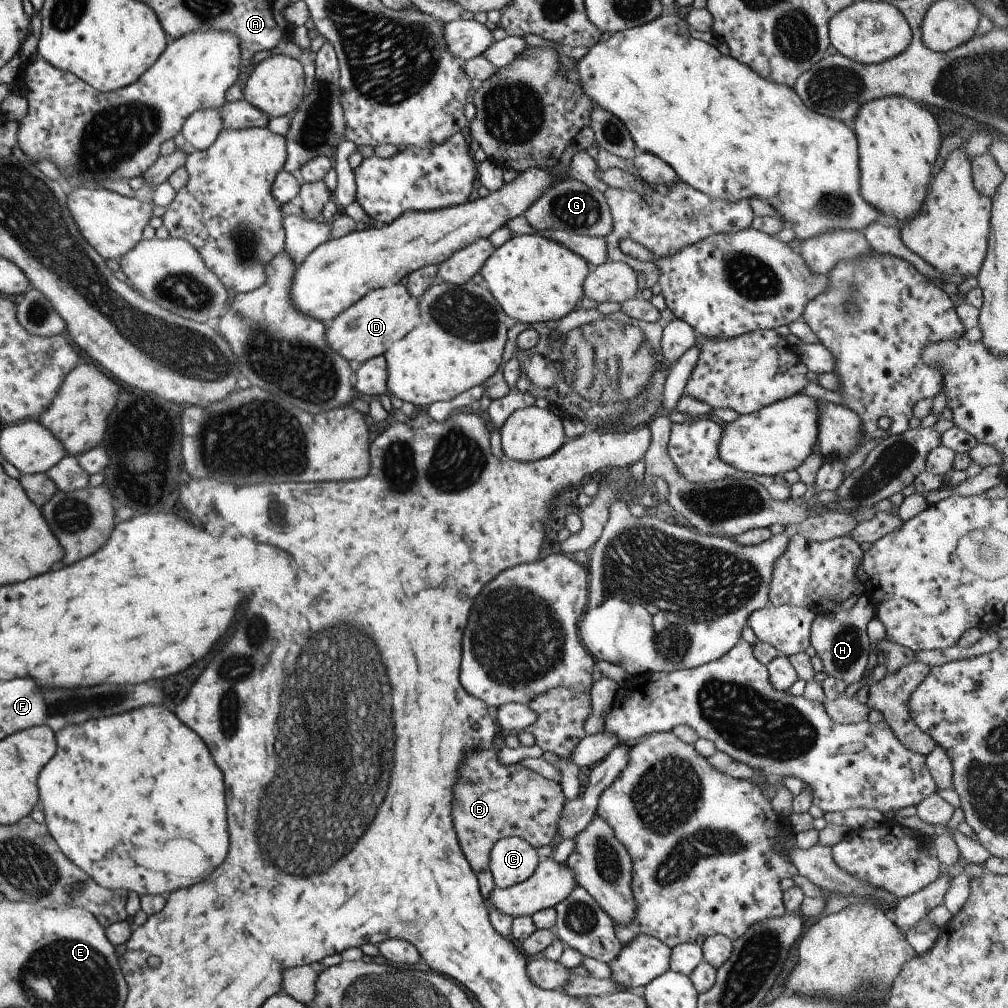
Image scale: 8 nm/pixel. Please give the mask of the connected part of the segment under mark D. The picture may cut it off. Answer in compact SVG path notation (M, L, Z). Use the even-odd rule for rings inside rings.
M398 283L368 292L356 304L341 312L326 331L326 340L333 351L356 367L375 356L383 356L393 342L403 339L420 321L418 298L410 294L406 285Z

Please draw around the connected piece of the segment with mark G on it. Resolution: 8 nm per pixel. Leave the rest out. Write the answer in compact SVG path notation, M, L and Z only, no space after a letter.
M574 177L562 179L552 185L523 215L528 224L540 233L568 231L577 235L605 237L613 229L613 216L605 194Z

